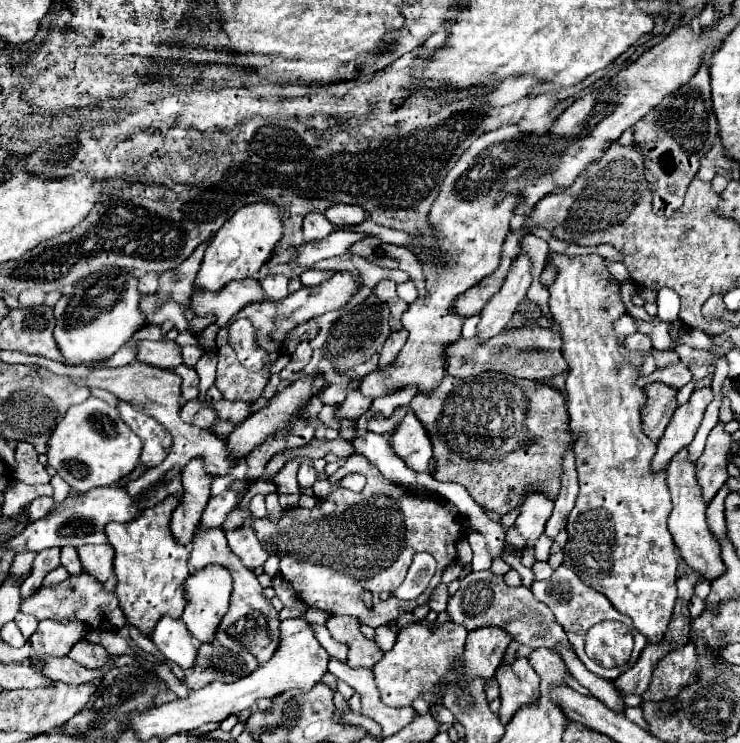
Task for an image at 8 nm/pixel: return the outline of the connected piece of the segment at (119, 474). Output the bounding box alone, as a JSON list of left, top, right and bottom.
[47,397,141,493]

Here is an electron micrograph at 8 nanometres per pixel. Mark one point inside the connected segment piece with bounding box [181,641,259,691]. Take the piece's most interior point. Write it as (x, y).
(214, 663)

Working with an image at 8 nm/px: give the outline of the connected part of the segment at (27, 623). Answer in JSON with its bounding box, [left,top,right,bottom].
[14,613,37,639]

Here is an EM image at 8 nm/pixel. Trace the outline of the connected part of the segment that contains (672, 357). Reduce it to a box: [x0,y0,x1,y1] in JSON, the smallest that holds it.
[655,350,679,368]

